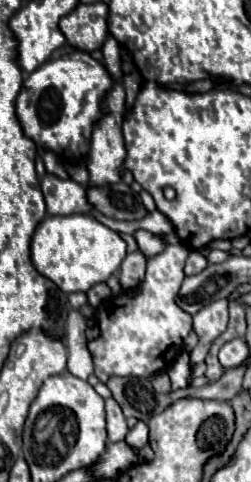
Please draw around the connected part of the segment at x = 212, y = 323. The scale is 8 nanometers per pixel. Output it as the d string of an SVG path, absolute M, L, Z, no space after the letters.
M220 299L216 303L210 303L194 315L194 331L200 337L200 341L190 353L192 367L198 361L204 361L204 357L210 351L212 341L216 337L220 337L226 327L228 327L228 299Z

